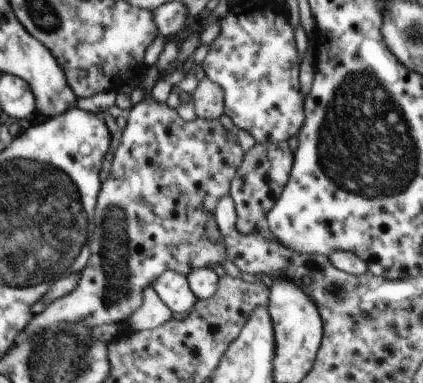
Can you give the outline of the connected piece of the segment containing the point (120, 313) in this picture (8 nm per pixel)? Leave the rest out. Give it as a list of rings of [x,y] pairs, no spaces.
[[[149,97],[145,98],[139,103],[133,105],[133,107],[130,109],[129,116],[127,117],[127,123],[124,128],[123,134],[122,134],[122,139],[121,142],[116,150],[116,153],[114,154],[114,158],[111,162],[111,168],[110,168],[110,173],[106,180],[103,182],[103,188],[100,191],[99,194],[99,204],[96,204],[96,214],[95,214],[95,220],[96,224],[93,226],[93,236],[92,236],[92,244],[89,244],[90,250],[91,250],[91,255],[89,260],[87,261],[85,267],[81,270],[81,277],[80,280],[78,281],[78,284],[76,285],[76,288],[74,291],[69,293],[68,295],[64,295],[60,298],[57,298],[54,300],[54,302],[51,302],[46,309],[41,312],[40,314],[36,314],[34,318],[32,318],[32,322],[28,324],[28,328],[24,330],[23,334],[20,335],[19,339],[25,338],[32,338],[32,336],[36,336],[36,334],[40,334],[40,332],[45,332],[51,330],[53,327],[56,329],[63,328],[64,325],[66,324],[82,324],[82,326],[88,326],[88,327],[94,327],[94,326],[102,326],[103,324],[118,324],[121,325],[123,323],[127,323],[128,318],[132,316],[132,314],[137,313],[138,310],[140,310],[140,306],[142,306],[142,292],[144,292],[144,288],[152,288],[152,284],[158,280],[158,276],[160,274],[164,274],[167,270],[171,270],[180,274],[183,274],[184,276],[188,276],[190,272],[192,272],[194,269],[199,269],[199,268],[208,268],[212,265],[223,265],[226,260],[230,260],[230,256],[228,256],[228,248],[226,245],[226,242],[224,242],[224,236],[220,234],[220,237],[217,242],[211,242],[208,238],[208,235],[205,231],[205,224],[208,224],[208,219],[210,216],[214,216],[214,210],[216,210],[216,206],[218,206],[218,200],[222,200],[222,196],[228,196],[230,195],[231,191],[231,184],[232,184],[232,179],[235,178],[235,176],[238,174],[238,170],[240,168],[240,164],[242,164],[242,156],[244,156],[244,152],[242,152],[242,148],[240,148],[240,144],[236,144],[234,140],[228,140],[226,138],[226,130],[218,120],[204,120],[202,118],[194,118],[192,122],[186,122],[177,112],[177,109],[170,108],[166,104],[166,102],[156,102],[154,98]]]

